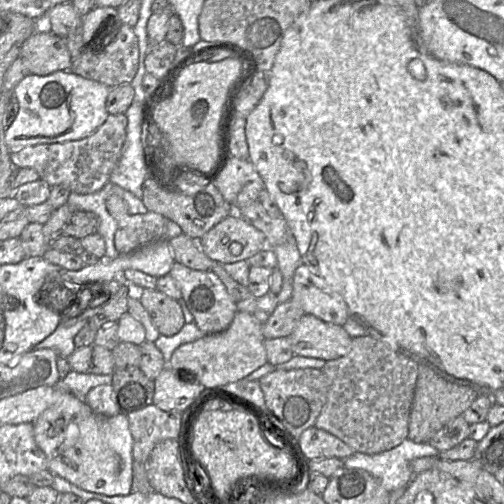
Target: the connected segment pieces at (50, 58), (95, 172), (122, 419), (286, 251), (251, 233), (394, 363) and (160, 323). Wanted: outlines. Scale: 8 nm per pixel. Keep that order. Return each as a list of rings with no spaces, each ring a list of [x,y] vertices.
[[[48,29],[37,30],[22,43],[19,58],[28,74],[39,76],[69,71],[72,63],[65,40]]]
[[[109,114],[105,122],[86,138],[64,143],[37,144],[11,151],[11,162],[16,169],[34,169],[39,179],[50,187],[63,185],[77,194],[95,193],[110,181],[110,175],[119,162],[127,123],[125,114]]]
[[[65,392],[33,422],[34,438],[44,452],[48,470],[82,490],[105,496],[125,496],[133,491],[133,437],[127,414],[105,416]]]
[[[289,235],[281,245],[270,248],[273,249],[277,257],[276,267],[281,271],[283,276],[282,290],[276,295],[277,303],[282,304],[292,297],[294,272],[296,268],[302,264],[301,255],[295,238],[292,235]]]
[[[237,212],[216,224],[198,243],[212,261],[220,264],[246,260],[268,247],[264,234]]]
[[[365,335],[352,339],[347,355],[326,361],[322,373],[327,381],[327,402],[316,419],[316,428],[331,433],[363,454],[391,450],[408,437],[410,410],[418,376],[418,364],[414,360],[397,352],[390,344]]]
[[[143,289],[140,302],[160,335],[171,337],[186,324],[179,302],[157,289]]]

